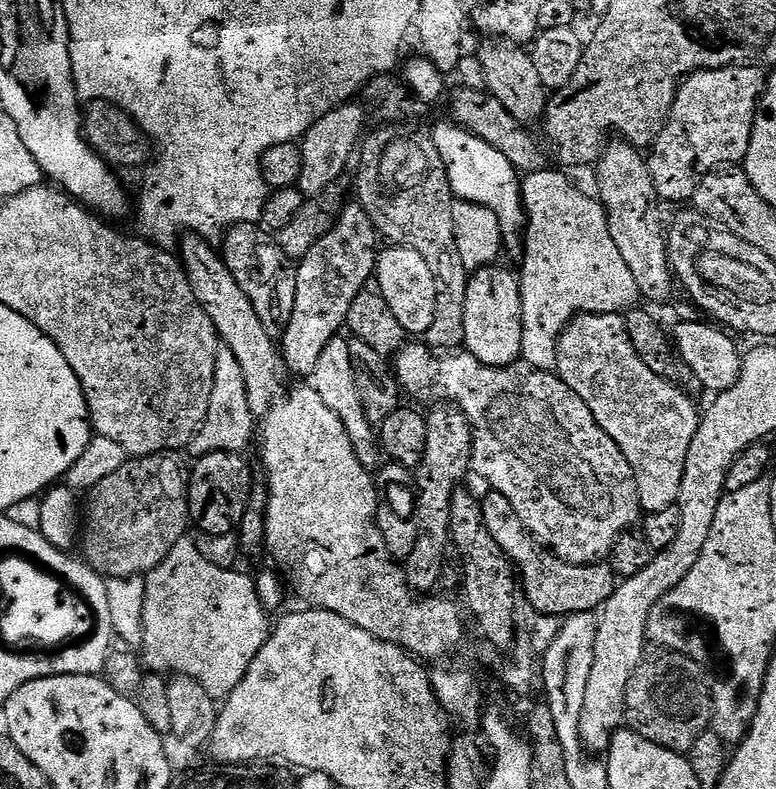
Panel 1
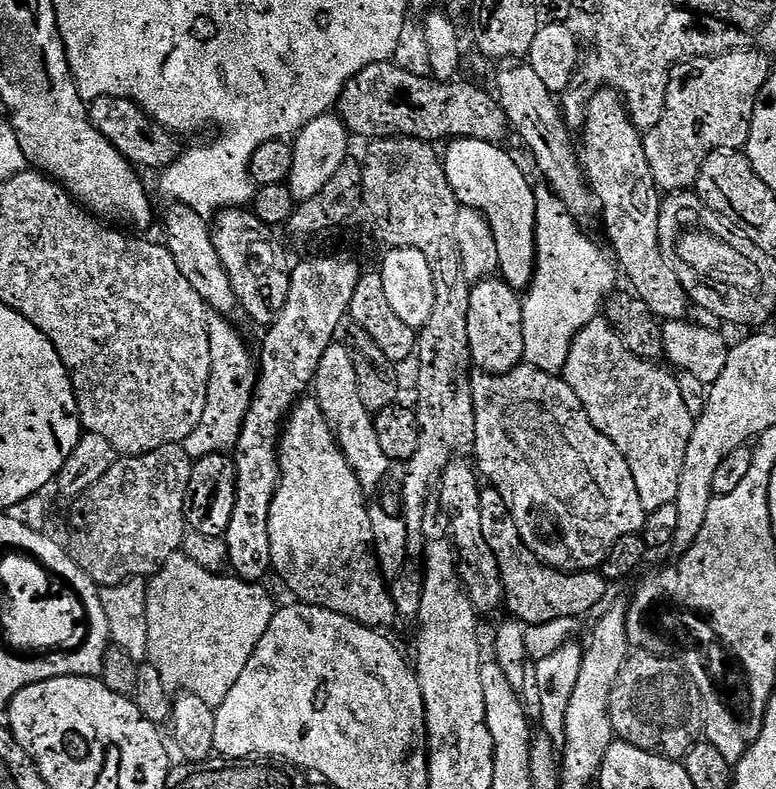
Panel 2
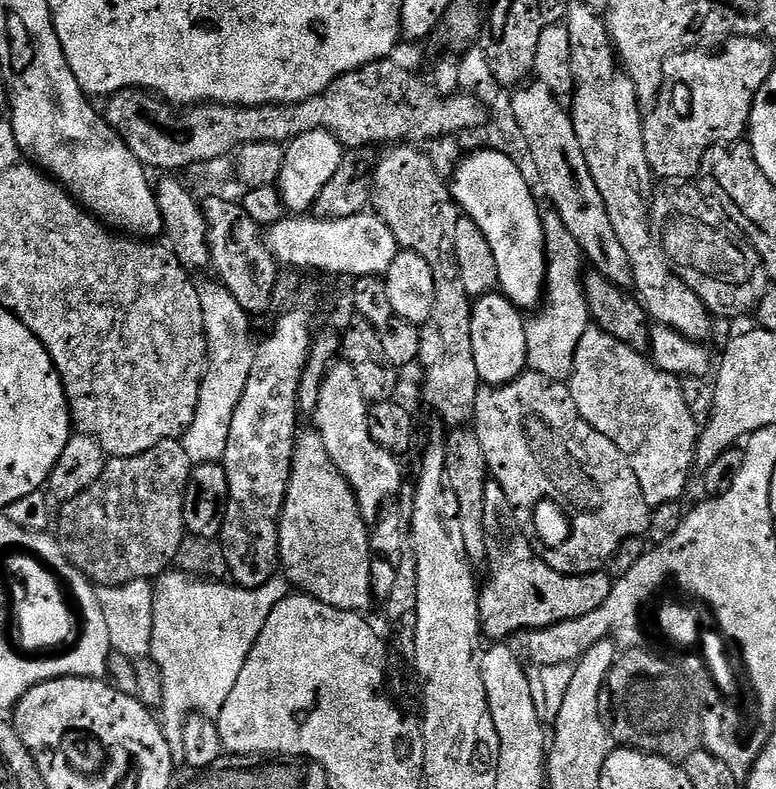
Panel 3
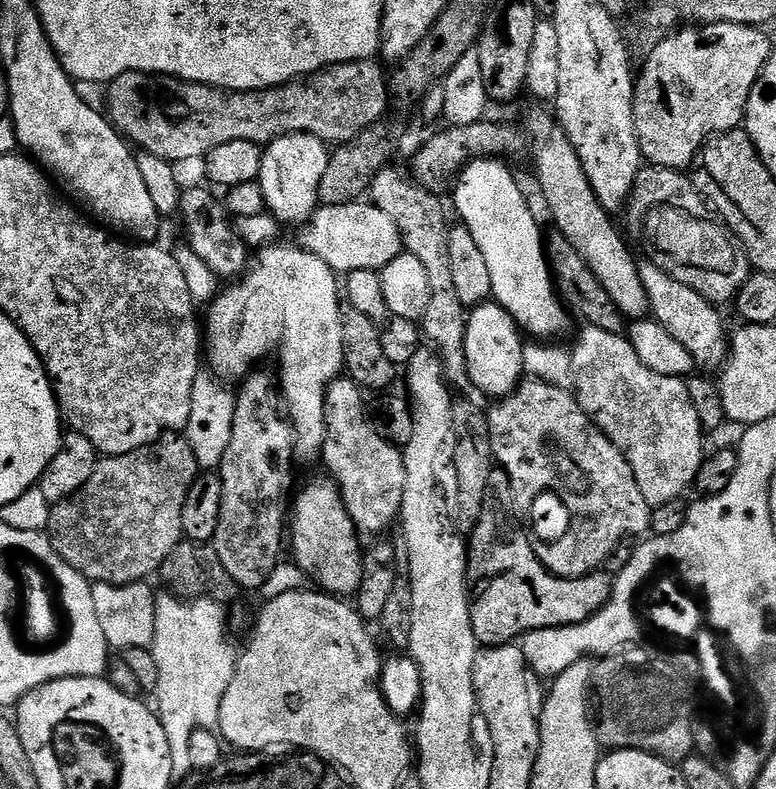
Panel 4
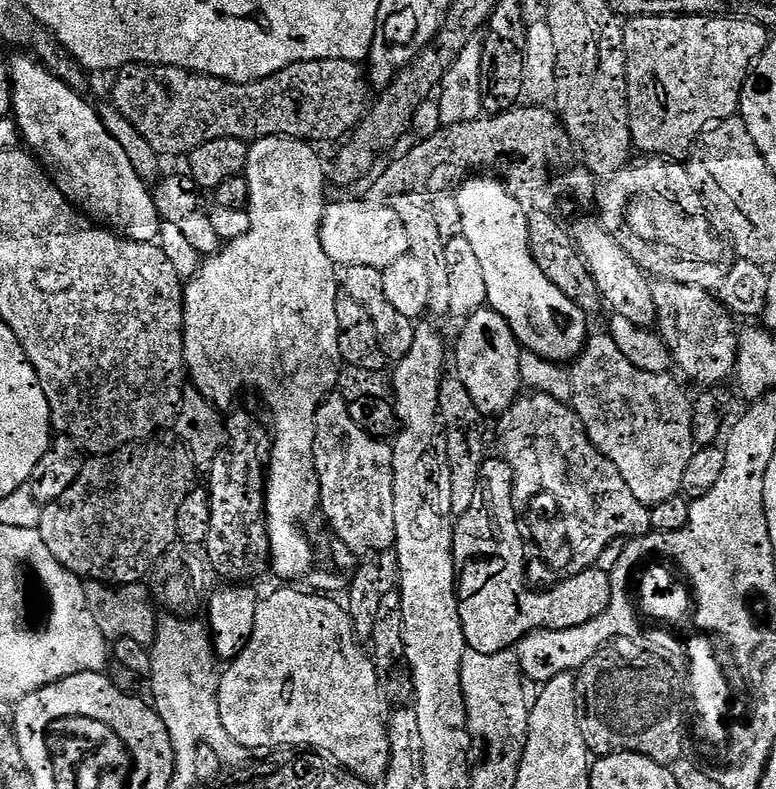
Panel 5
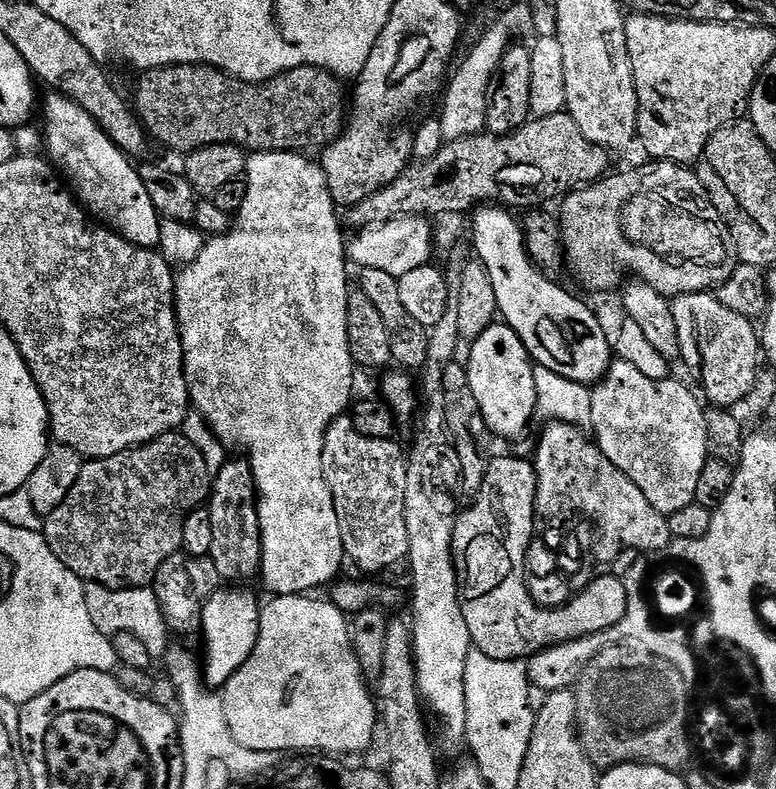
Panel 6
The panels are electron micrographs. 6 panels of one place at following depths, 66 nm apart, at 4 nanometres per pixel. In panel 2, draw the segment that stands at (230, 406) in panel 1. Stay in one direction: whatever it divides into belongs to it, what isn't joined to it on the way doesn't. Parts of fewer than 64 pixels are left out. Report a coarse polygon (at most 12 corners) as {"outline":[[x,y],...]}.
{"outline":[[231,319],[208,321],[206,410],[182,445],[193,462],[242,434],[258,364]]}

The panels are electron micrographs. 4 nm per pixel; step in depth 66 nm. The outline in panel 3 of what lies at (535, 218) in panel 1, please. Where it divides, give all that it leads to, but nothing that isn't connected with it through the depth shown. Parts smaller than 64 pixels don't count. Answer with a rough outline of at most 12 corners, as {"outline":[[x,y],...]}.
{"outline":[[544,218],[546,303],[526,324],[528,368],[567,381],[590,327],[582,253]]}

